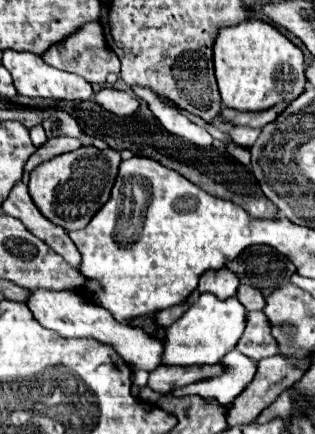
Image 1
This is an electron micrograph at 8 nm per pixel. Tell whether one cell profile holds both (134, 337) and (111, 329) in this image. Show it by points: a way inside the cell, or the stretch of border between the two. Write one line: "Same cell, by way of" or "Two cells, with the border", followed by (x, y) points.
Same cell, by way of (122, 331)

